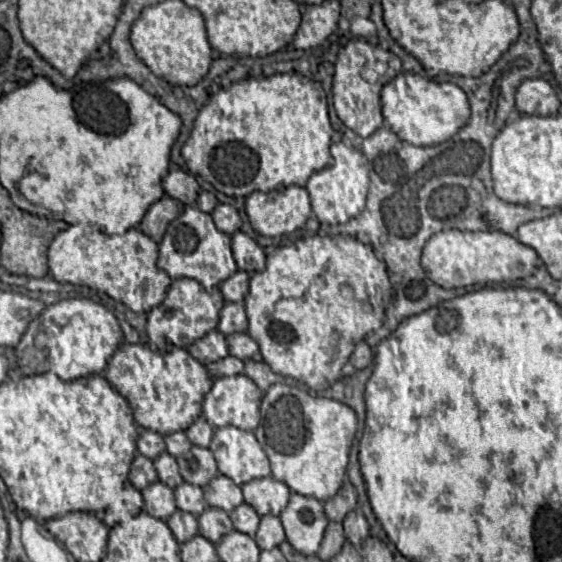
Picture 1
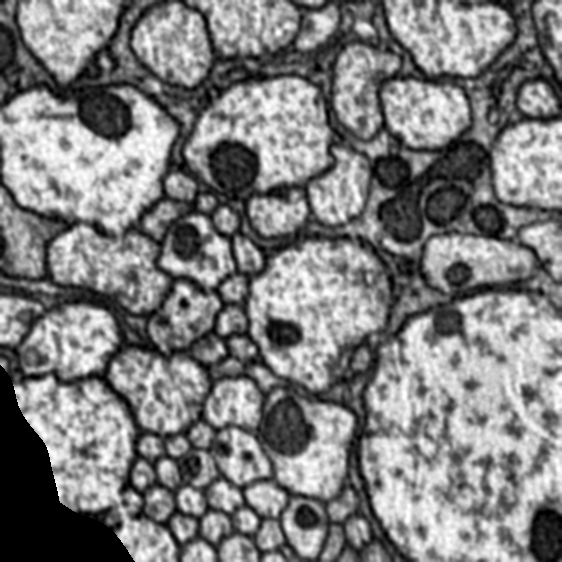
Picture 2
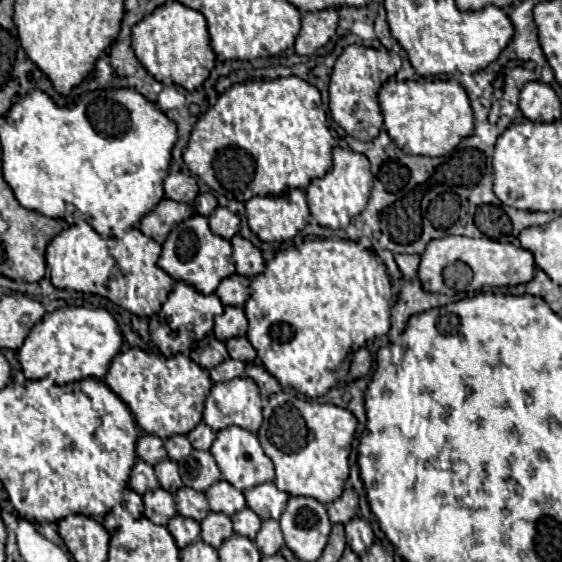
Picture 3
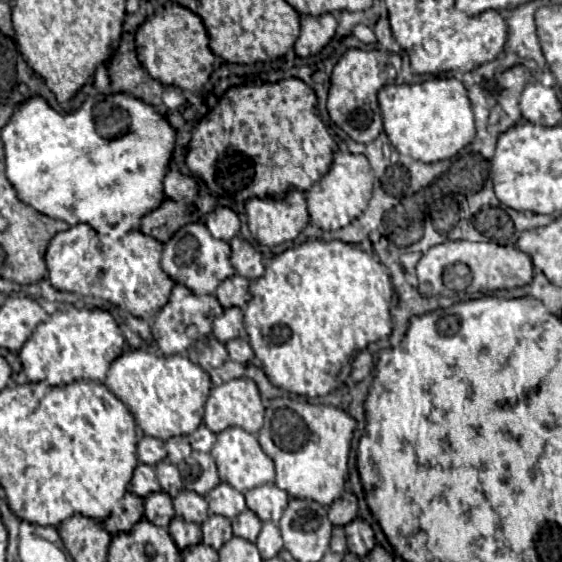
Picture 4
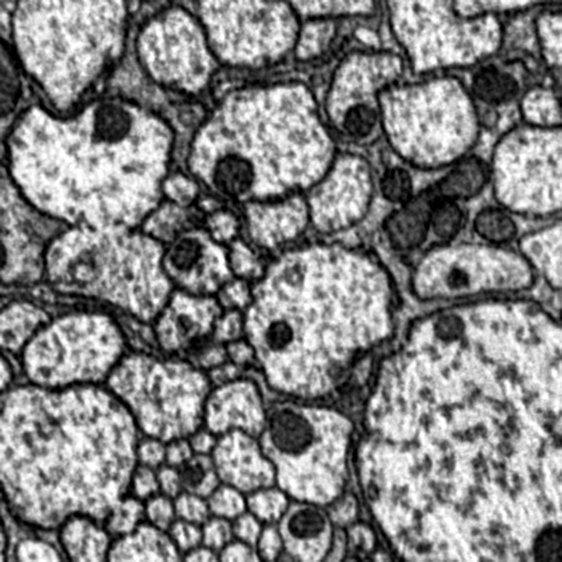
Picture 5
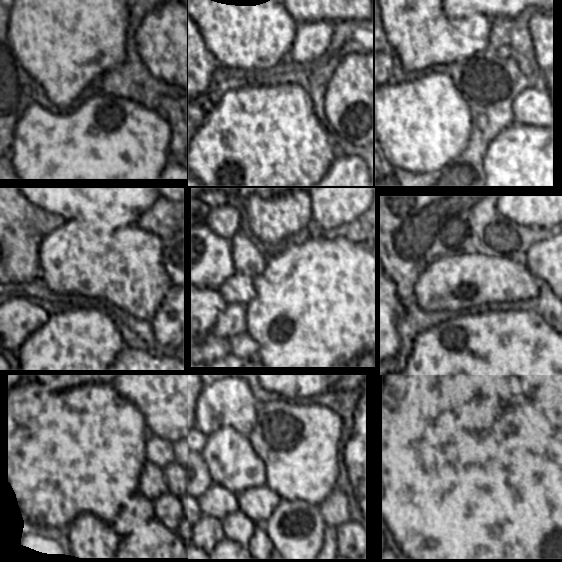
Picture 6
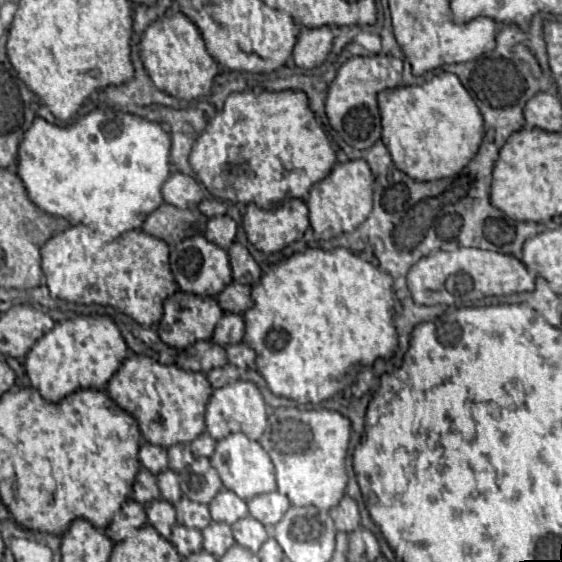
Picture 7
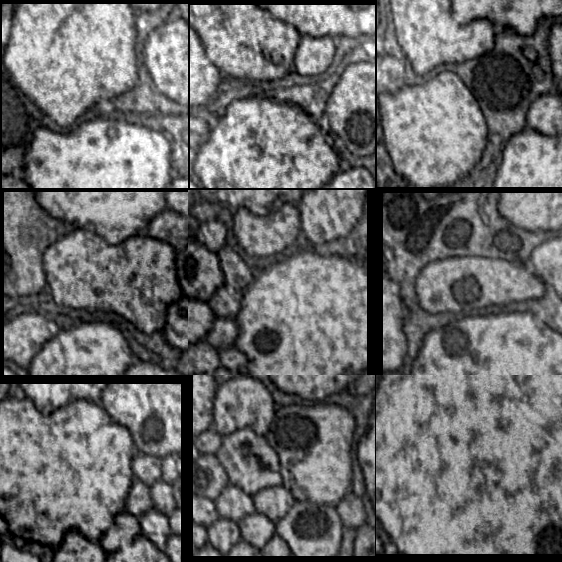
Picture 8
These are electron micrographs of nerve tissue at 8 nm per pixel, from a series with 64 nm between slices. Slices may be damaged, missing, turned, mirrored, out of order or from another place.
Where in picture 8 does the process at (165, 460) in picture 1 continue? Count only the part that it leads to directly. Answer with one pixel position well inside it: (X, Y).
(164, 501)

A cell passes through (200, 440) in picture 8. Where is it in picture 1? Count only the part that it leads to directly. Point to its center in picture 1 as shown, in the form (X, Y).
(200, 434)

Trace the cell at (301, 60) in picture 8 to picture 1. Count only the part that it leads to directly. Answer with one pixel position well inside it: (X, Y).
(318, 23)

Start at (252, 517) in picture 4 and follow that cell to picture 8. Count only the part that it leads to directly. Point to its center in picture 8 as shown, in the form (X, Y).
(257, 530)

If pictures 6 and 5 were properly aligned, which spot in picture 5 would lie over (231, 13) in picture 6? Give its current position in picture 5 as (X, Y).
(233, 15)

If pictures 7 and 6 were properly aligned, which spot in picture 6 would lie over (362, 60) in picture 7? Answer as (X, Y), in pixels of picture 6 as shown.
(360, 58)

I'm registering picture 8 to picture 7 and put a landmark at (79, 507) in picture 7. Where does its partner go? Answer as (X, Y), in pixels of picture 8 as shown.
(72, 515)

